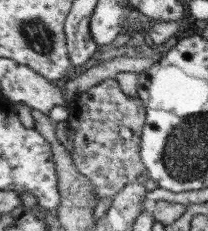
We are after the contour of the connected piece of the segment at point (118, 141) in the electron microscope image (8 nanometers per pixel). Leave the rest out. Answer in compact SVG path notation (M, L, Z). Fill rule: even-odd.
M106 79L99 84L92 86L88 91L81 93L67 105L67 124L74 131L73 152L71 158L77 170L88 179L93 195L98 200L113 197L126 185L137 182L144 185L149 179L148 173L141 160L141 135L143 134L146 121L146 109L140 99L130 97L122 91L115 79Z

